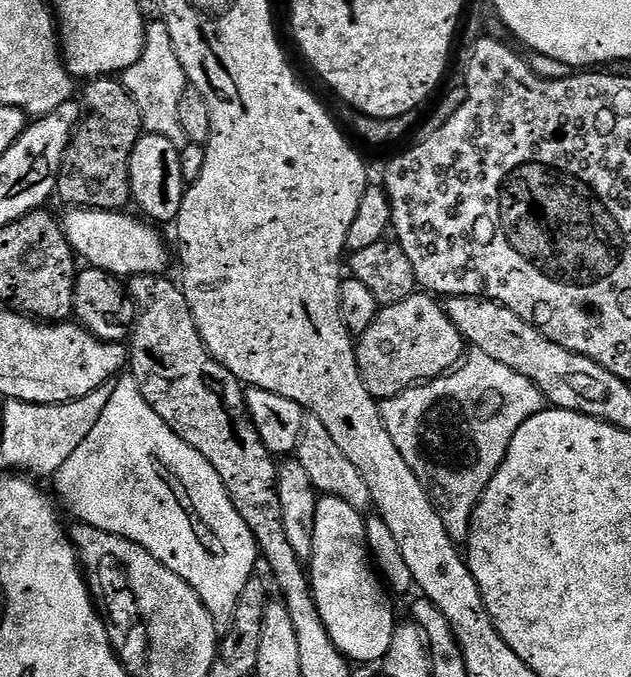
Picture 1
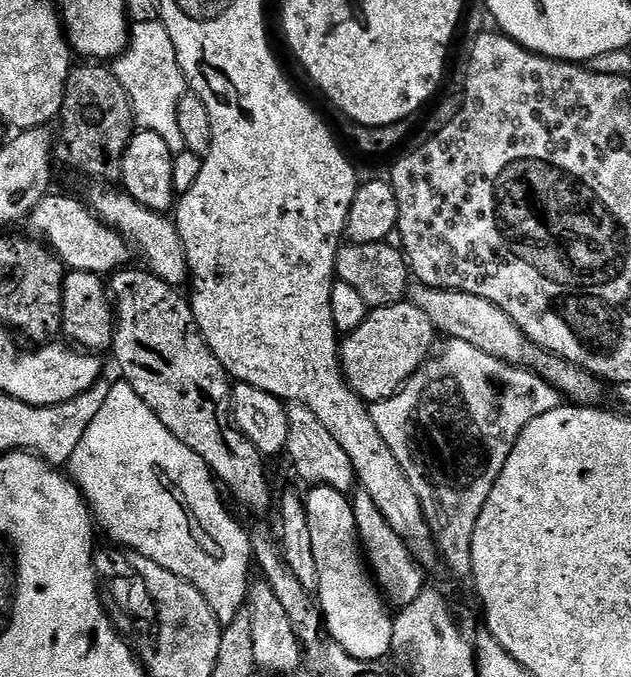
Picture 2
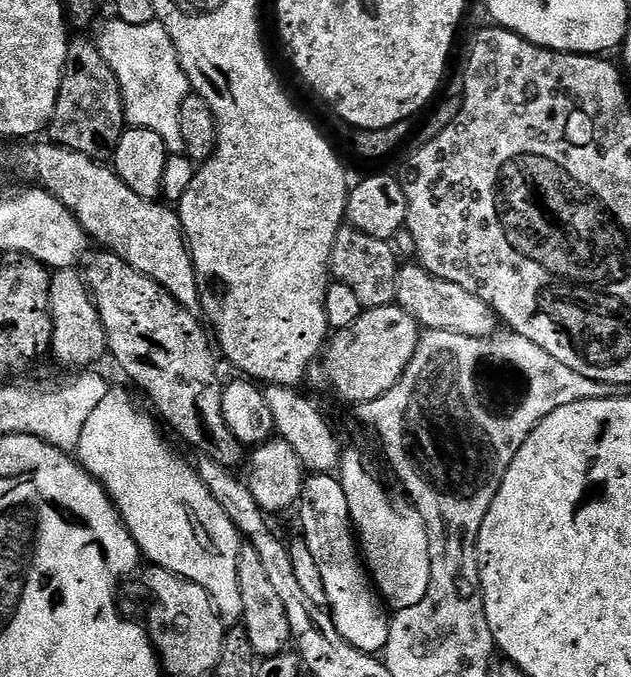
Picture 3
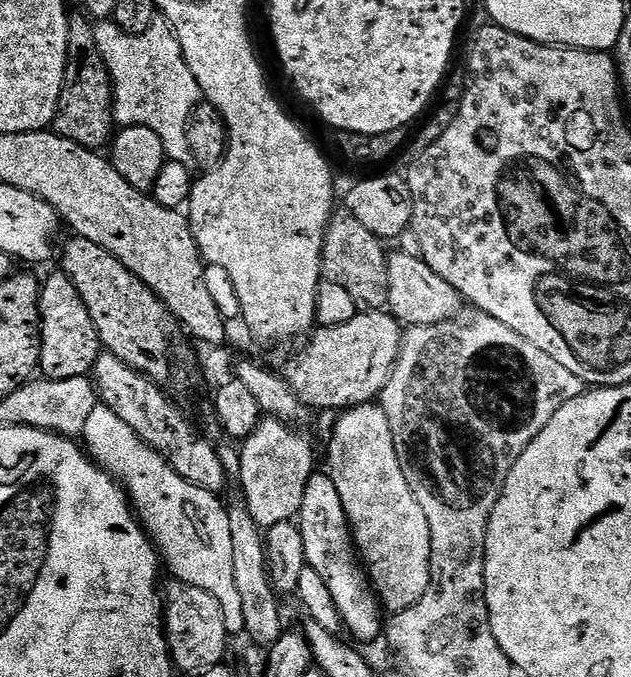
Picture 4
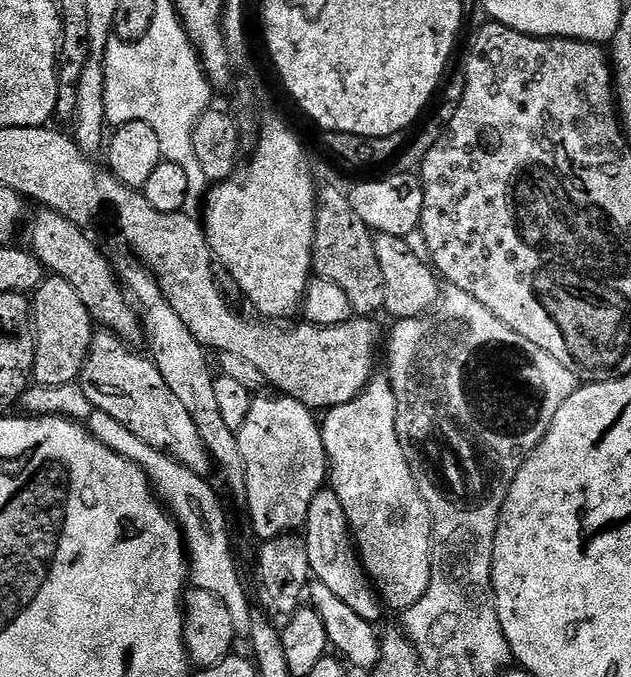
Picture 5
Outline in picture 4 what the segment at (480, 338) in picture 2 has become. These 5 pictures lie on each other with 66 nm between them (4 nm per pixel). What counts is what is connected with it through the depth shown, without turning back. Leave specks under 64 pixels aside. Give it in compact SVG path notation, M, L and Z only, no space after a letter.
M399 250L388 252L386 272L390 274L390 294L388 295L387 311L395 320L408 328L418 326L434 326L447 320L453 321L461 315L462 298L450 282L442 282L439 274L434 274L430 266L419 256L411 256Z

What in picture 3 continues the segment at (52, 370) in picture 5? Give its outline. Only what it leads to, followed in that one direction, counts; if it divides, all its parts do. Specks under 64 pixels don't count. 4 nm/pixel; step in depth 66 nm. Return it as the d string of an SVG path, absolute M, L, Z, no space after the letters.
M57 268L50 282L50 314L52 315L51 359L56 359L64 368L92 370L103 356L109 355L106 330L98 314L92 294L84 277L76 268Z

